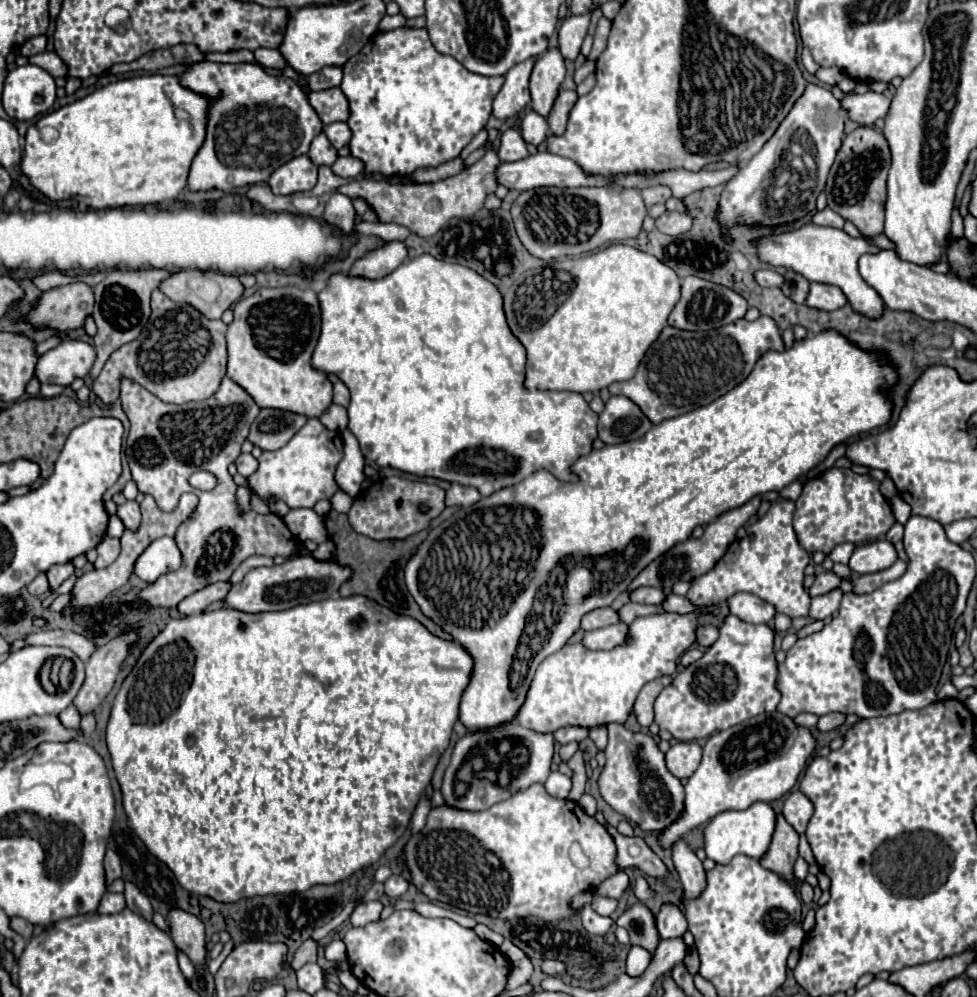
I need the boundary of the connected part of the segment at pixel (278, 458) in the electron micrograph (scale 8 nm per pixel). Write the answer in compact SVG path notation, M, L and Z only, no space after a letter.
M310 418L300 432L280 450L262 452L258 458L258 470L248 476L248 486L238 486L236 504L242 514L250 512L252 496L258 496L262 502L282 500L292 510L294 508L314 508L318 500L328 500L336 490L334 470L342 460L342 436L328 430L318 418Z

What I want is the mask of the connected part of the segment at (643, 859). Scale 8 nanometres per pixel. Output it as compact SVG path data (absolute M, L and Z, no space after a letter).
M596 812L594 818L606 826L608 834L614 838L616 842L616 848L618 848L618 854L616 854L616 866L620 872L628 870L628 868L638 868L640 872L648 874L648 876L654 876L654 878L664 878L666 876L666 866L664 862L646 846L646 842L638 836L638 838L630 838L630 836L624 836L620 834L614 826L610 826L604 818L602 812Z

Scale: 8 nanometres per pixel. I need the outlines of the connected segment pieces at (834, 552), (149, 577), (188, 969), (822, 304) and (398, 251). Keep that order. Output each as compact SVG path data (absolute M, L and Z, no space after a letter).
M844 542L844 544L838 544L836 548L832 548L828 556L832 558L832 562L842 562L842 564L848 564L848 556L852 554L852 548L854 548L854 544Z
M158 538L154 540L136 560L134 564L134 574L142 578L144 582L152 582L164 572L176 570L182 564L180 550L174 542L174 538Z
M178 950L178 962L180 962L182 974L184 974L188 980L192 980L192 976L194 976L194 964L192 964L192 960L190 960L184 952Z
M810 284L810 294L806 304L810 308L818 308L818 310L838 310L842 306L846 306L846 296L840 292L840 288L830 286L830 284Z
M400 240L384 242L384 246L370 250L366 256L358 258L350 268L352 276L364 278L382 278L396 270L408 258L408 248Z

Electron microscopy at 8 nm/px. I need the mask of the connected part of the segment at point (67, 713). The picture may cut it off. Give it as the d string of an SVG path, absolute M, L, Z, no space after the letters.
M68 706L62 714L60 714L60 720L66 728L78 728L80 726L80 712L76 706Z

